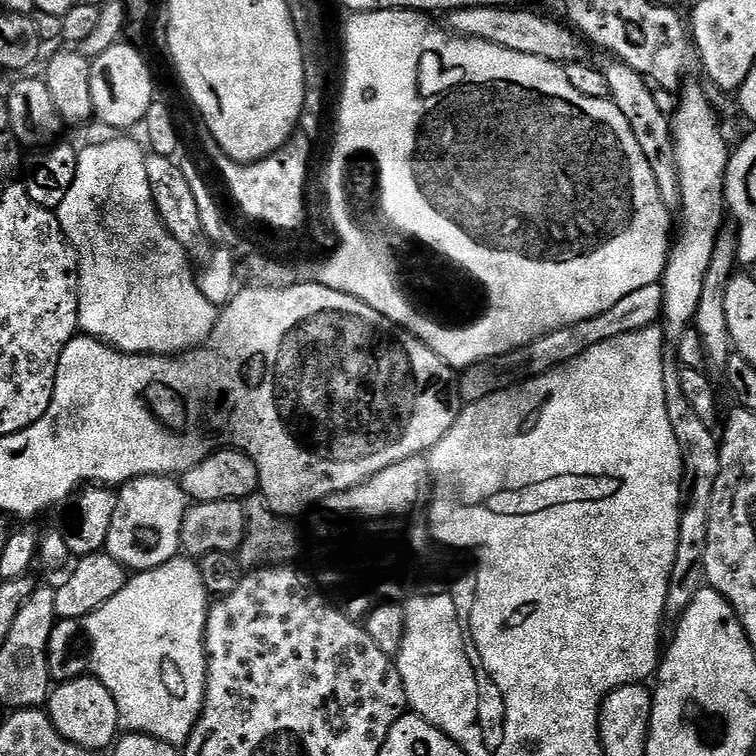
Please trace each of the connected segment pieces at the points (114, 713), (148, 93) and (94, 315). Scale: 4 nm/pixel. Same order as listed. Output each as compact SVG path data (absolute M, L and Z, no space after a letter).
M87 675L80 676L77 680L74 680L75 678L65 679L59 686L53 687L46 701L46 711L54 727L71 744L97 750L108 747L111 749L117 739L116 732L121 731L118 706L110 690L106 690L106 686L102 686L102 682L96 679L95 675Z
M121 42L92 60L90 94L94 98L94 116L108 128L132 128L148 119L156 88L152 85L152 72L140 52L143 51L139 47Z
M121 139L116 148L110 148L106 152L90 152L89 156L79 153L76 161L76 177L74 186L66 193L62 206L55 209L56 217L64 231L64 237L76 250L76 262L80 265L80 326L79 331L86 336L92 336L101 343L115 348L117 352L129 356L171 356L193 351L207 345L212 339L212 331L216 328L218 308L203 296L203 292L197 284L197 273L192 273L192 264L188 261L189 253L170 234L167 226L160 221L160 215L156 209L156 202L151 197L149 179L146 176L146 152L143 147L139 148L132 140Z

